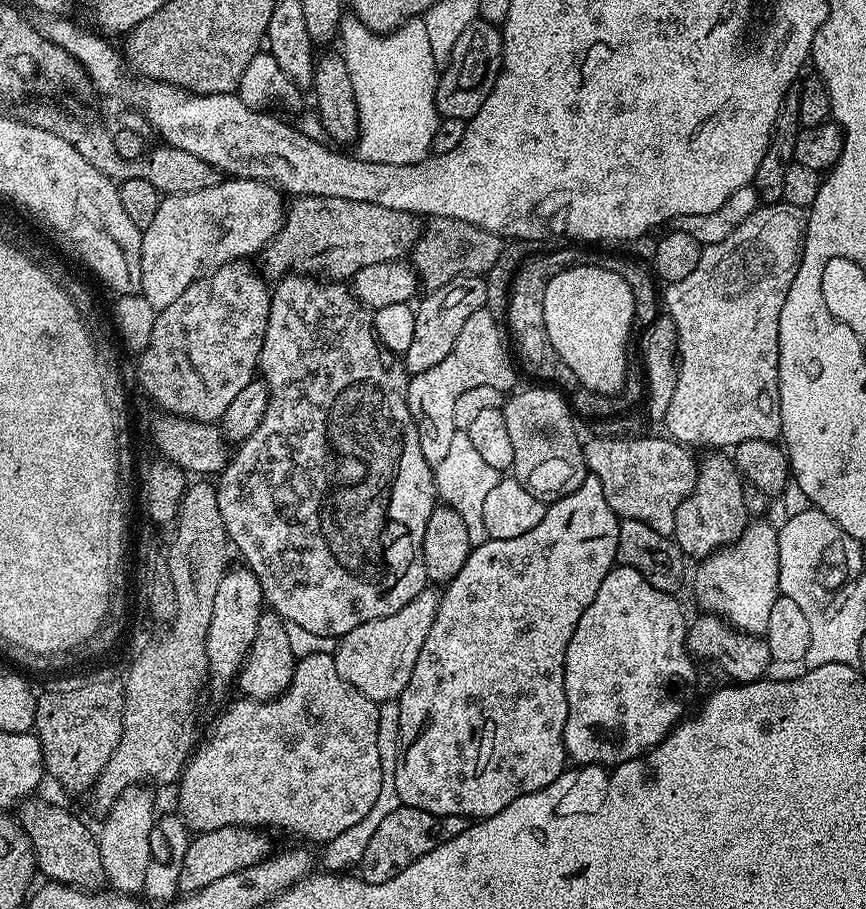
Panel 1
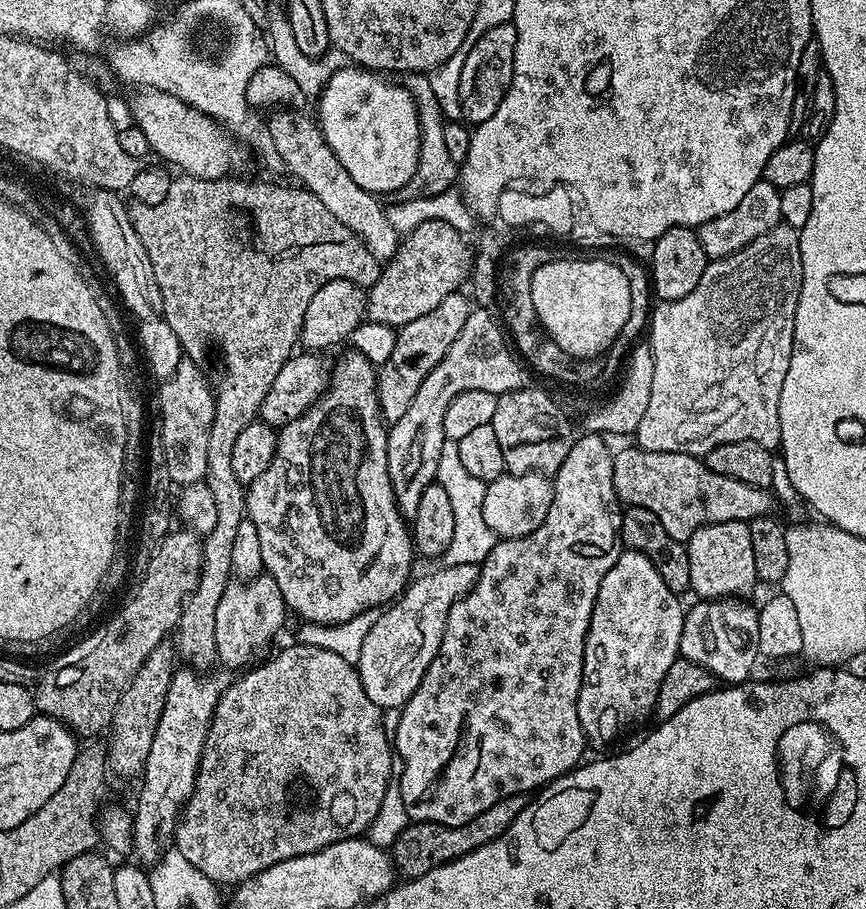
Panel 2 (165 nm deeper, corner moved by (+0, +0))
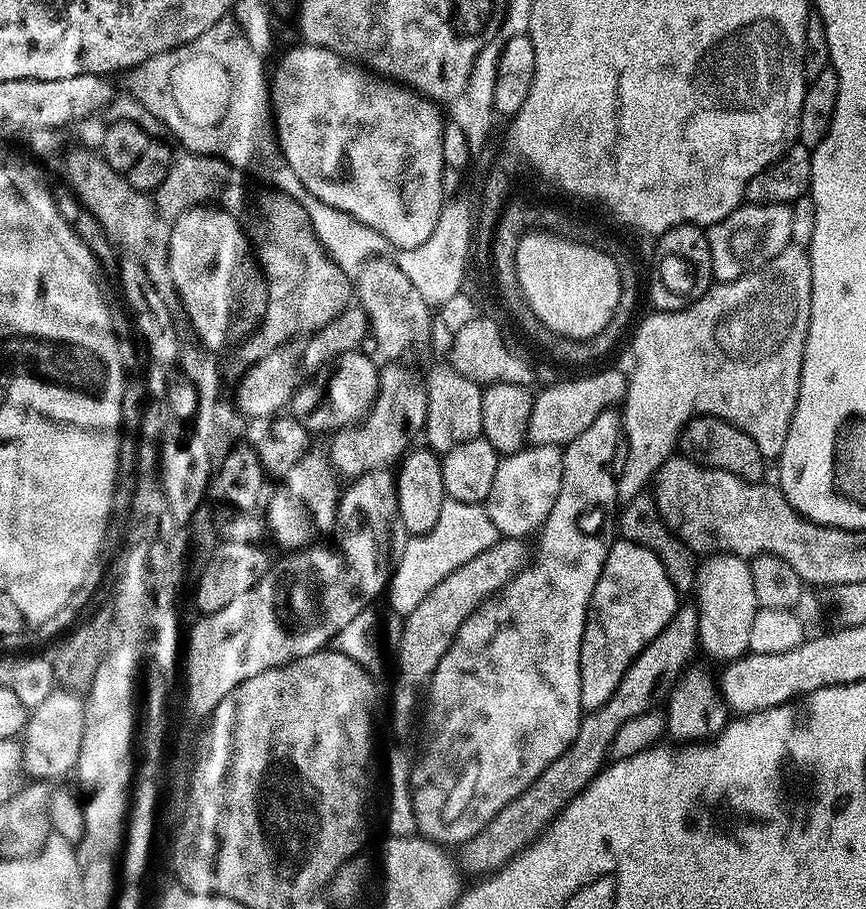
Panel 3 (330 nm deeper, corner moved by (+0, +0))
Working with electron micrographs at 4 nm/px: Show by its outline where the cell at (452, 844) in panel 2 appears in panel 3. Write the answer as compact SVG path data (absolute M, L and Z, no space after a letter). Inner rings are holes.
M681 603L666 627L636 655L634 662L626 670L626 674L622 674L622 682L618 682L614 694L610 694L606 703L601 708L595 708L593 712L583 713L578 726L578 738L574 738L574 742L570 742L568 749L558 758L554 758L554 762L550 762L550 766L546 766L546 770L542 770L542 774L538 774L535 782L526 786L526 790L522 790L522 794L518 794L518 798L514 798L514 802L506 802L506 806L502 806L502 810L498 810L494 819L486 826L482 826L478 830L478 834L474 834L474 838L459 845L458 863L461 869L467 875L469 872L470 875L476 876L472 878L484 878L498 869L506 867L523 848L530 847L552 825L554 818L558 818L561 810L600 773L601 768L605 767L606 761L609 759L608 751L614 742L614 734L618 734L618 730L622 730L622 725L625 722L630 722L630 718L653 711L657 706L663 705L667 701L676 683L680 681L680 677L689 667L690 661L688 659L694 654L697 655L699 642L698 610L695 603Z

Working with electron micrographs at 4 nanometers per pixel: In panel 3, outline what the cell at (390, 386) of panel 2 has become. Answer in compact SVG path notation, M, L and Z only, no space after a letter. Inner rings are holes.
M403 363L385 364L388 365L380 368L376 401L366 419L353 424L351 428L341 428L331 437L330 459L332 467L341 477L357 478L367 472L391 469L413 447L412 439L419 437L424 431L428 391L424 389L421 377L416 377L410 369L403 368L400 365Z

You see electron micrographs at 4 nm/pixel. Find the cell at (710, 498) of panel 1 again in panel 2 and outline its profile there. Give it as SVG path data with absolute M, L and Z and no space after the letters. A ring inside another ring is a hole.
M742 520L714 522L694 530L686 542L690 558L691 591L697 592L700 600L713 602L725 598L740 598L758 581L754 570L754 545L750 543L750 530Z

